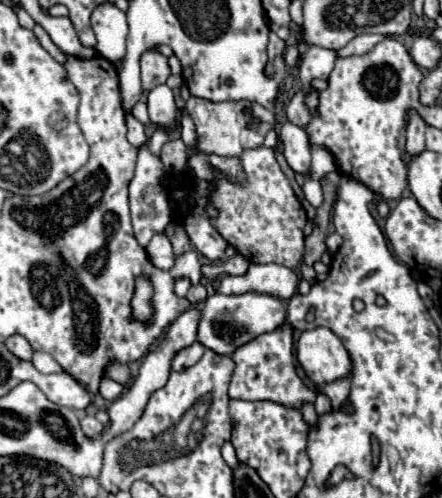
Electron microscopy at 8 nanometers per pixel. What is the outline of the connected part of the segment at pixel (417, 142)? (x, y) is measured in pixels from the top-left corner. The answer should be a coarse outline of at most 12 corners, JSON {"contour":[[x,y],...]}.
{"contour":[[417,112],[407,122],[407,156],[425,152],[425,122]]}

